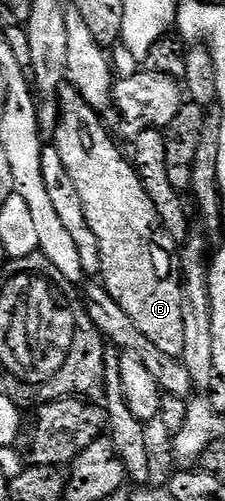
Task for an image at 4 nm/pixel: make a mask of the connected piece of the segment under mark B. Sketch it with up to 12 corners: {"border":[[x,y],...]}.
{"border":[[59,91],[51,142],[95,232],[100,281],[183,352],[179,244],[102,115]]}

